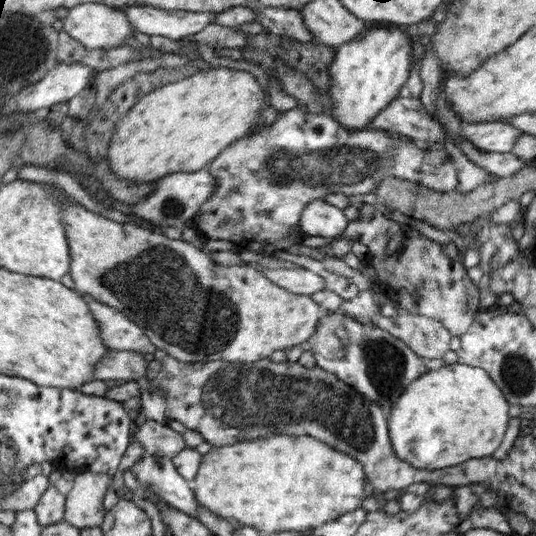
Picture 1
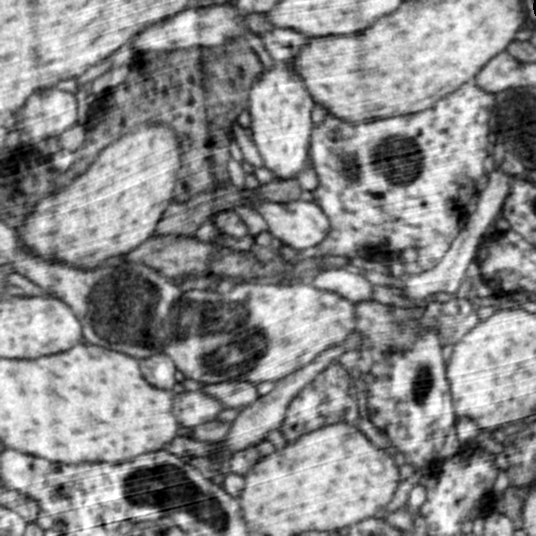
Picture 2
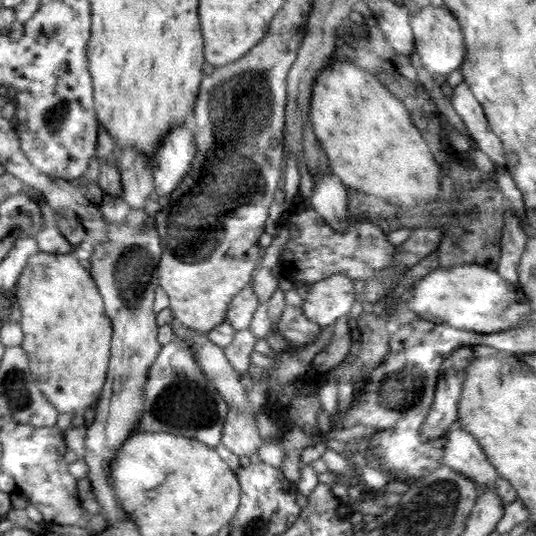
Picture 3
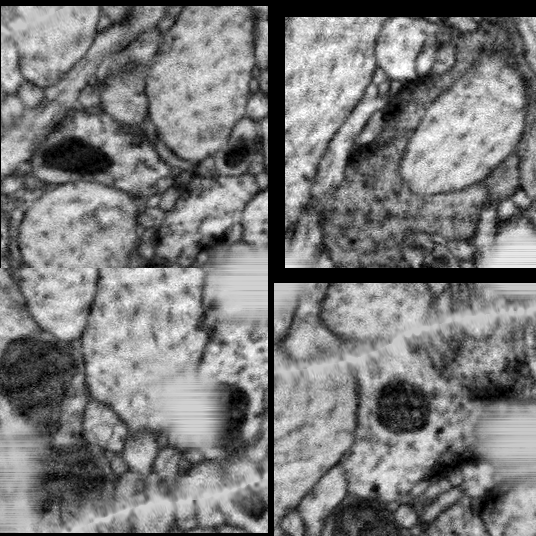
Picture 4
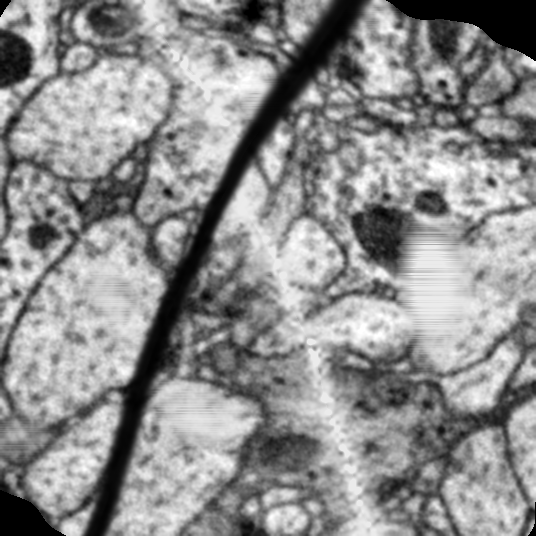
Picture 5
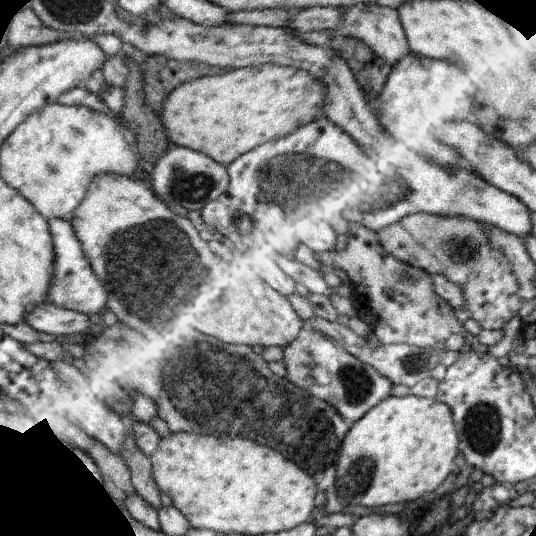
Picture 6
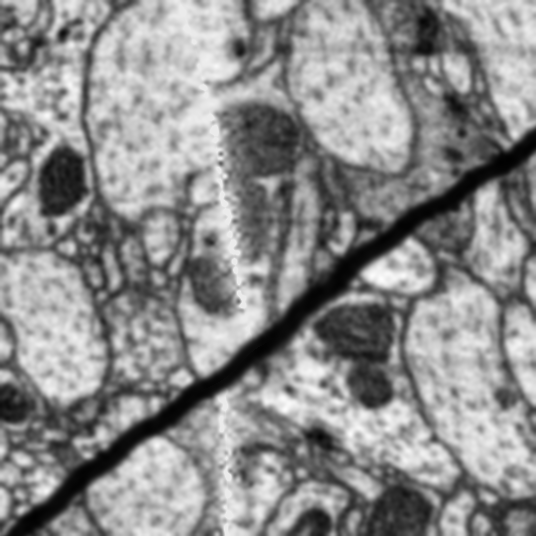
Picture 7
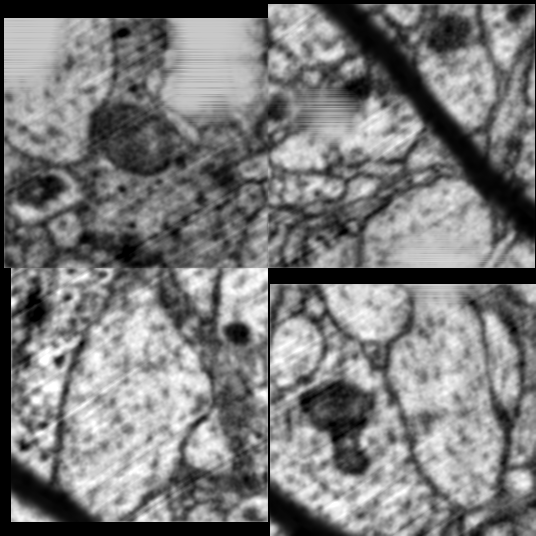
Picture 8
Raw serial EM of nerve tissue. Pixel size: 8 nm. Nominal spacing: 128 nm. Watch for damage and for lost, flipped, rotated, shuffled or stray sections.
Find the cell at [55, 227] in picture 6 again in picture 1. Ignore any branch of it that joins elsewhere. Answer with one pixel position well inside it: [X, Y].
[120, 332]

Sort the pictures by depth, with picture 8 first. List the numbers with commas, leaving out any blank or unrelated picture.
8, 5, 7, 2, 4, 3, 1, 6

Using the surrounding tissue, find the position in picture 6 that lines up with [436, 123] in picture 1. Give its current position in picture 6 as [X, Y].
[475, 177]

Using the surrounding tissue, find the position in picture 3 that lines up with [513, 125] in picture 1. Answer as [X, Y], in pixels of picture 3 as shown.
[478, 449]

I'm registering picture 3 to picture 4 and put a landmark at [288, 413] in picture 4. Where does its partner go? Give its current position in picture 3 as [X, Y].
[519, 398]

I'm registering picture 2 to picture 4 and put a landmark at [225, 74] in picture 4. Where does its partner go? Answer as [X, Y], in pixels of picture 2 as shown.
[322, 501]

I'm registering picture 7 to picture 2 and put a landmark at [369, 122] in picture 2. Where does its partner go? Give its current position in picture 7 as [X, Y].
[411, 359]

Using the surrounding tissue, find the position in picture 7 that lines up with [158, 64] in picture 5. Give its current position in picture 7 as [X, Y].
[67, 394]

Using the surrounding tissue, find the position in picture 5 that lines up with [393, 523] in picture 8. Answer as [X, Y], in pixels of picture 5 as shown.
[494, 171]

